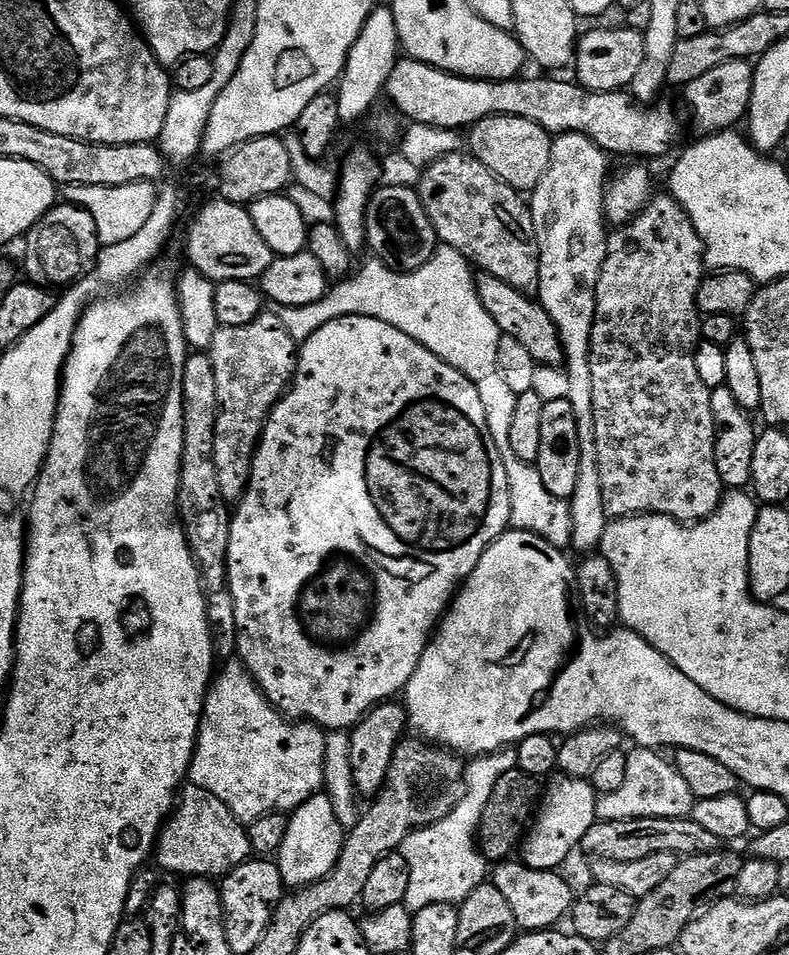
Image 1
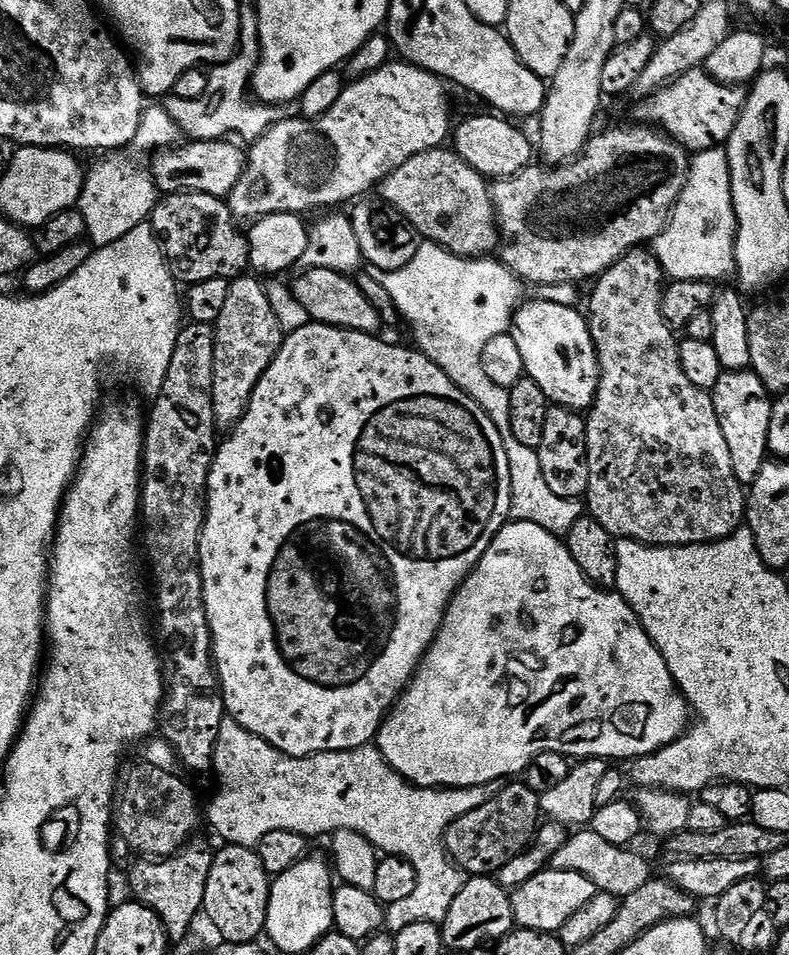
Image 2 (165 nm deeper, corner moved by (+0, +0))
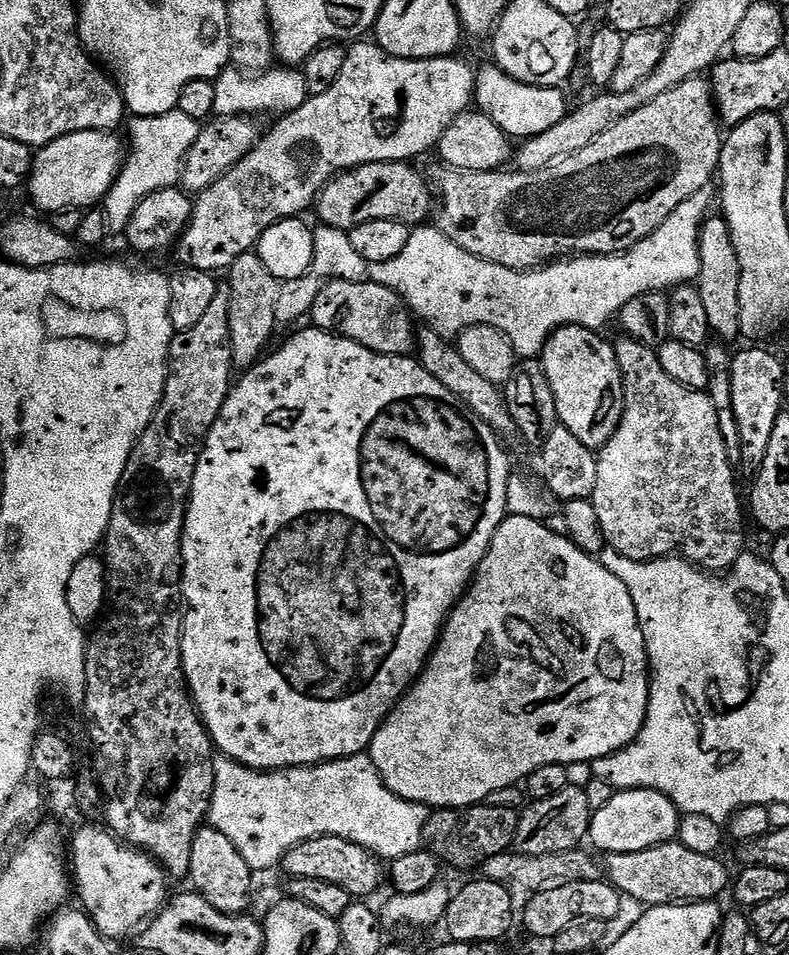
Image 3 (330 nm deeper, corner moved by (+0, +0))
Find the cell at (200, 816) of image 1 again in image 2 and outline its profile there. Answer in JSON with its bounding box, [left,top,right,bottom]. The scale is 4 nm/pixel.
[114,762,202,857]

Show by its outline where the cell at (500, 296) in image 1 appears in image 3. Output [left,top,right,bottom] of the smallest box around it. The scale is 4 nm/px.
[538,326,624,450]

